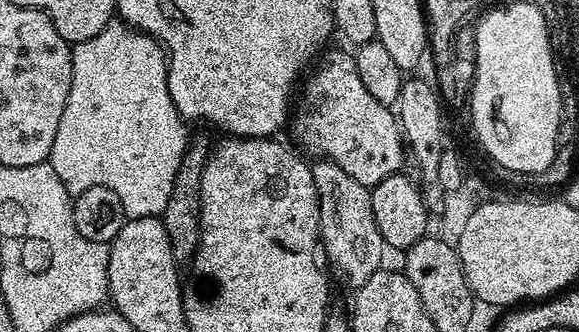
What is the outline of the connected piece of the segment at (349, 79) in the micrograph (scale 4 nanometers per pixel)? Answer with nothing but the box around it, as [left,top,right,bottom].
[293,49,396,187]

